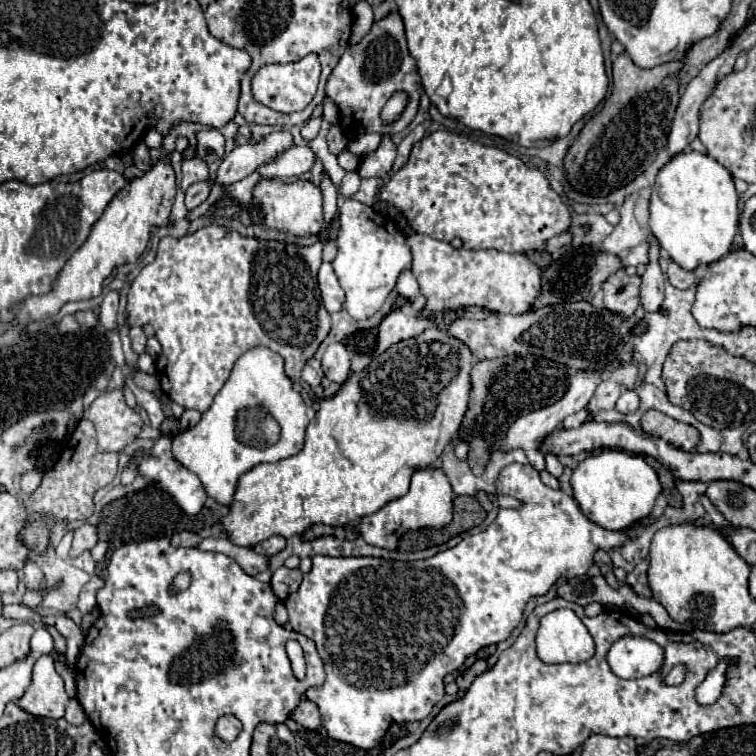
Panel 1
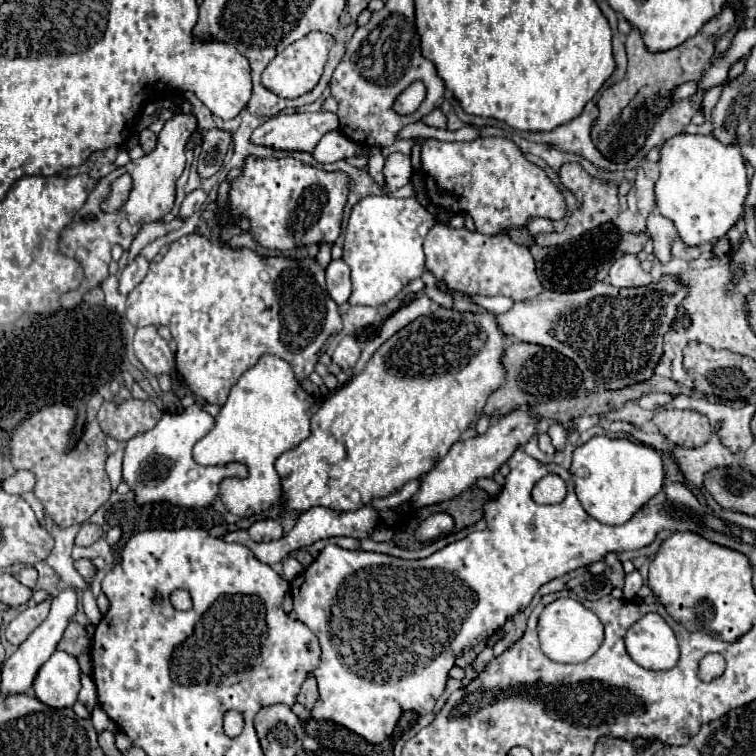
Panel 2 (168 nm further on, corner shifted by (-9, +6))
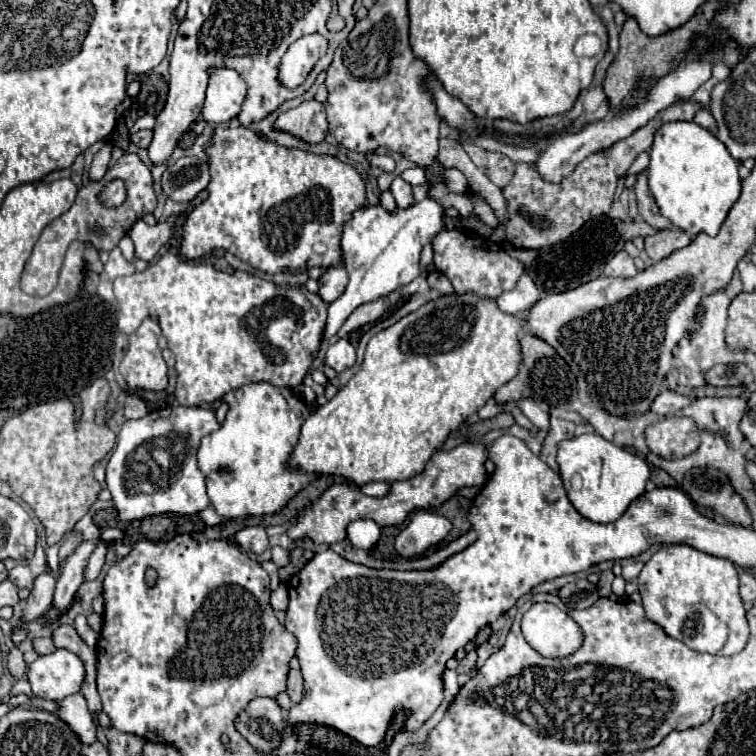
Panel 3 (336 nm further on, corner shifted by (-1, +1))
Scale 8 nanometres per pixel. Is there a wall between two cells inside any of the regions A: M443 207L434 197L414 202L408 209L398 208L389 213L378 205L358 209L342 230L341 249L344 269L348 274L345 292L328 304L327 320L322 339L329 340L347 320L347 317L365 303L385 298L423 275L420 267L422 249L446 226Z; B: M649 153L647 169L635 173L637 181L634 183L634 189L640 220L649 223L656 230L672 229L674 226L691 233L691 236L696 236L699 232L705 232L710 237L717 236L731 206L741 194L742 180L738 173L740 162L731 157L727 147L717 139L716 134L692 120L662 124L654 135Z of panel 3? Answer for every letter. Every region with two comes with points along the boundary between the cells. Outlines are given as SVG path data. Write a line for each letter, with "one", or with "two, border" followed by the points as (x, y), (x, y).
A: one
B: two, border (646, 170), (647, 185), (660, 213), (674, 225)

